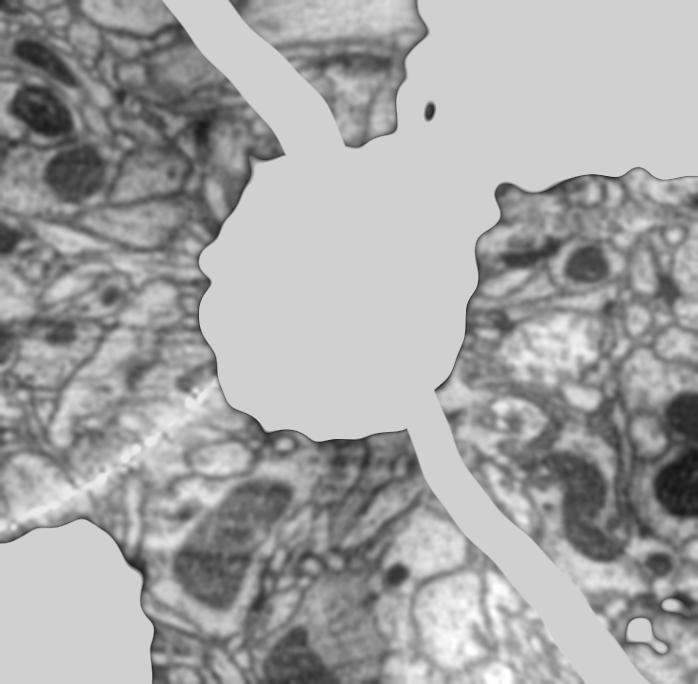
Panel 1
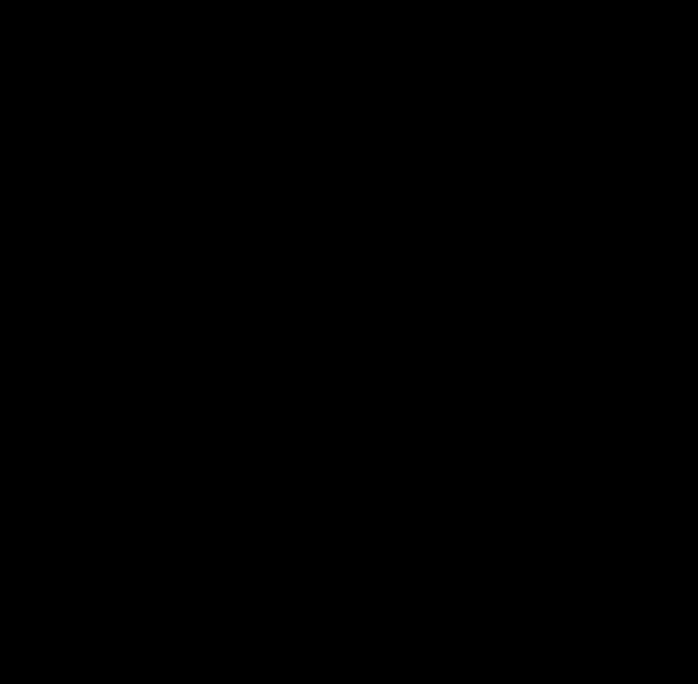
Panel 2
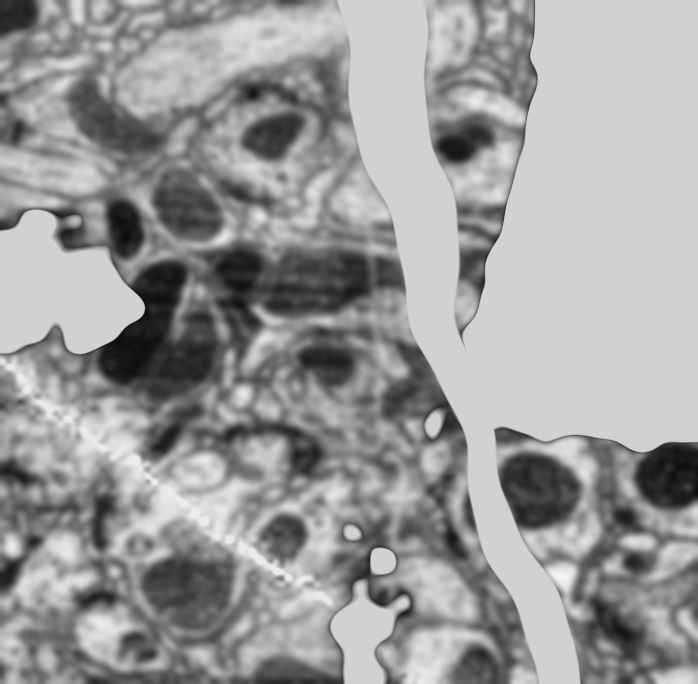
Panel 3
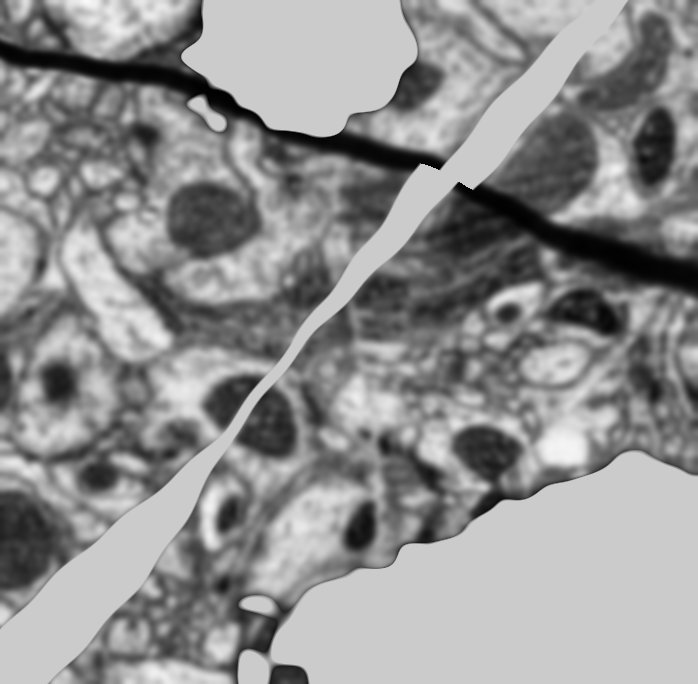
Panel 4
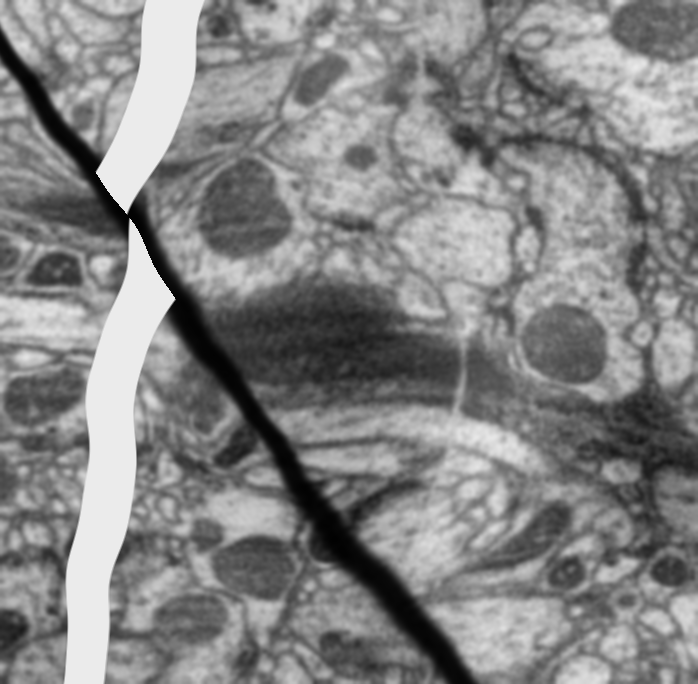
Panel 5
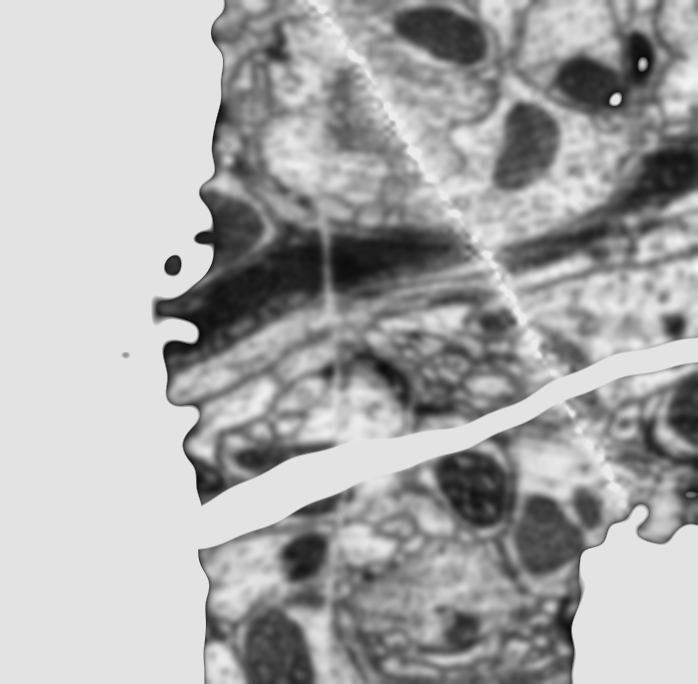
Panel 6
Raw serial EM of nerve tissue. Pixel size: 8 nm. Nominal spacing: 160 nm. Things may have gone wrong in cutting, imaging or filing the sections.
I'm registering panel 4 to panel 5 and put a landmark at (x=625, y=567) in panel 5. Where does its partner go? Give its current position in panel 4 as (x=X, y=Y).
(x=148, y=474)

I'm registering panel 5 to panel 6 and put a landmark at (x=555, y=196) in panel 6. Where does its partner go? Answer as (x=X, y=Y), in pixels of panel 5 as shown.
(x=210, y=269)

